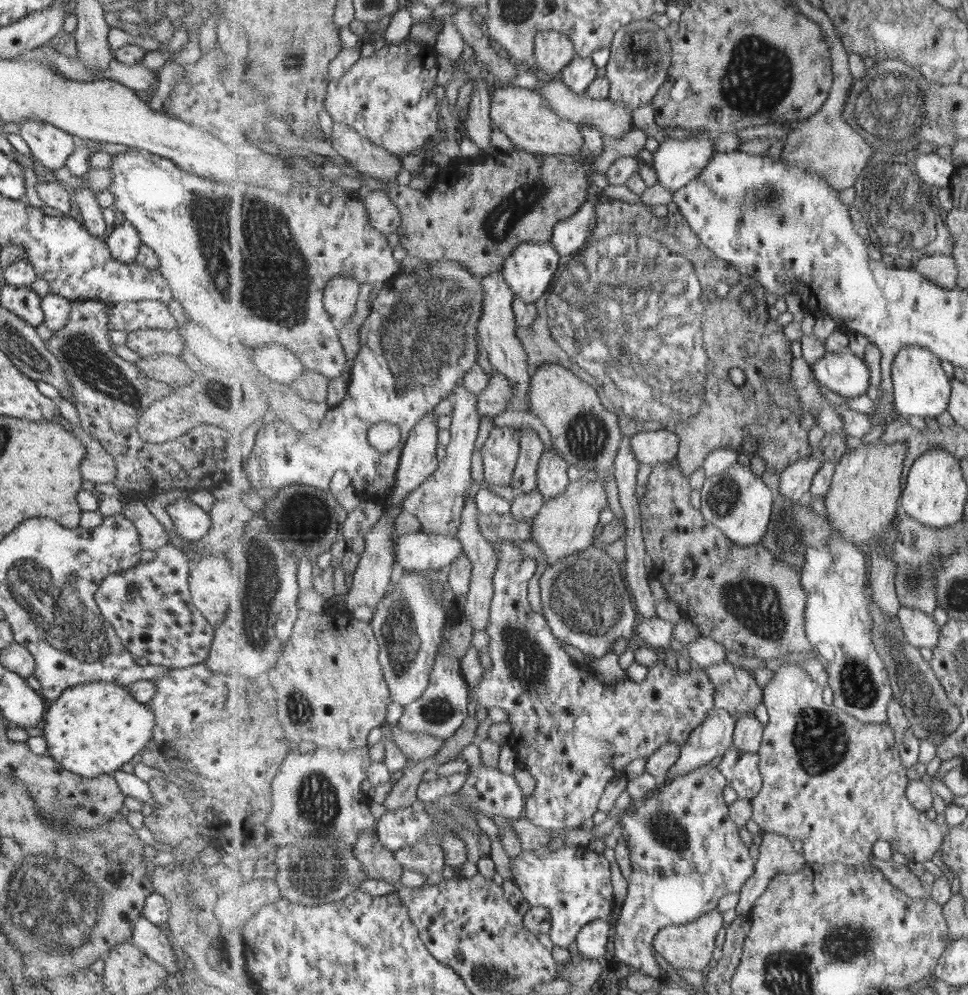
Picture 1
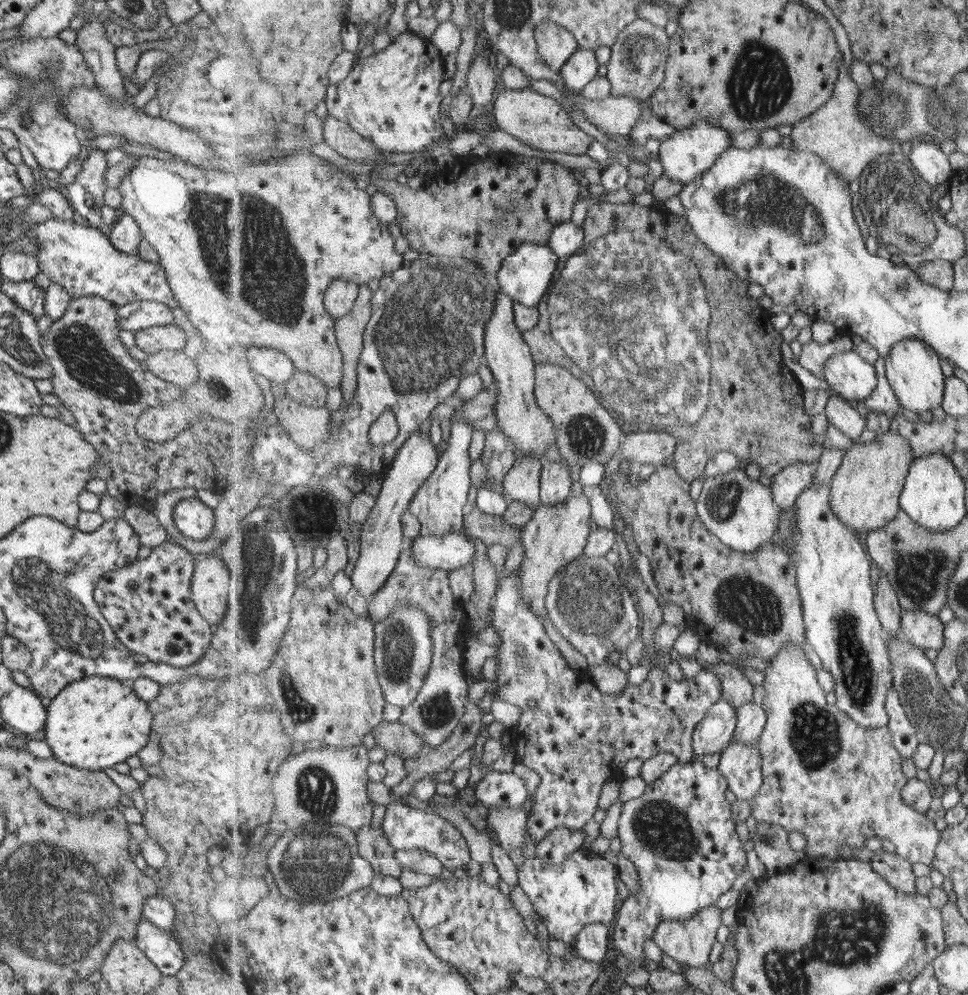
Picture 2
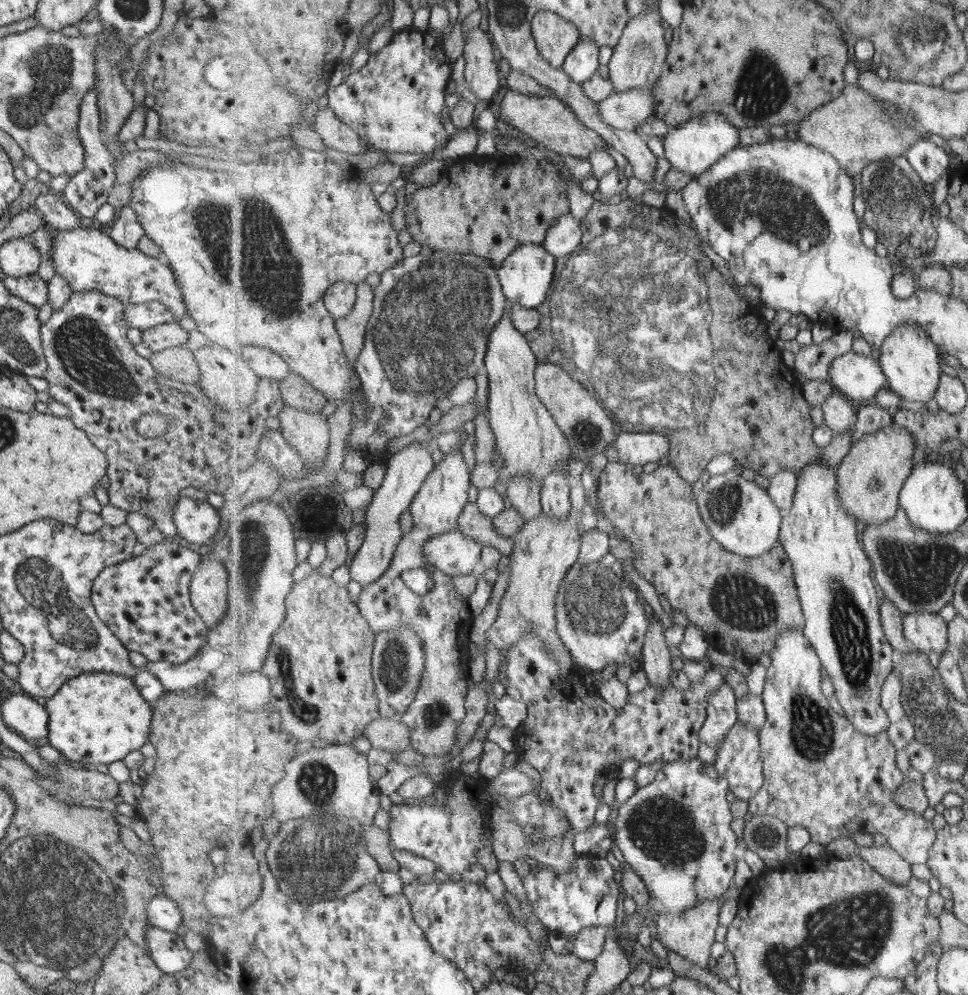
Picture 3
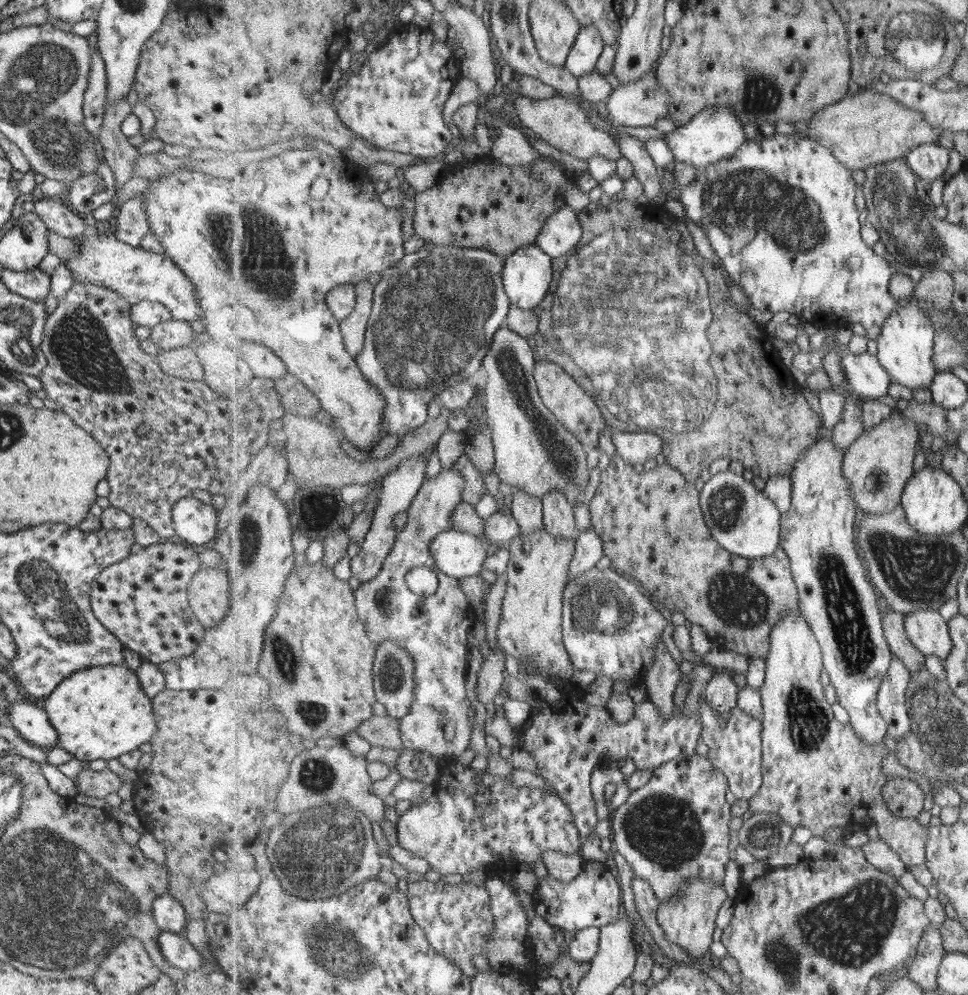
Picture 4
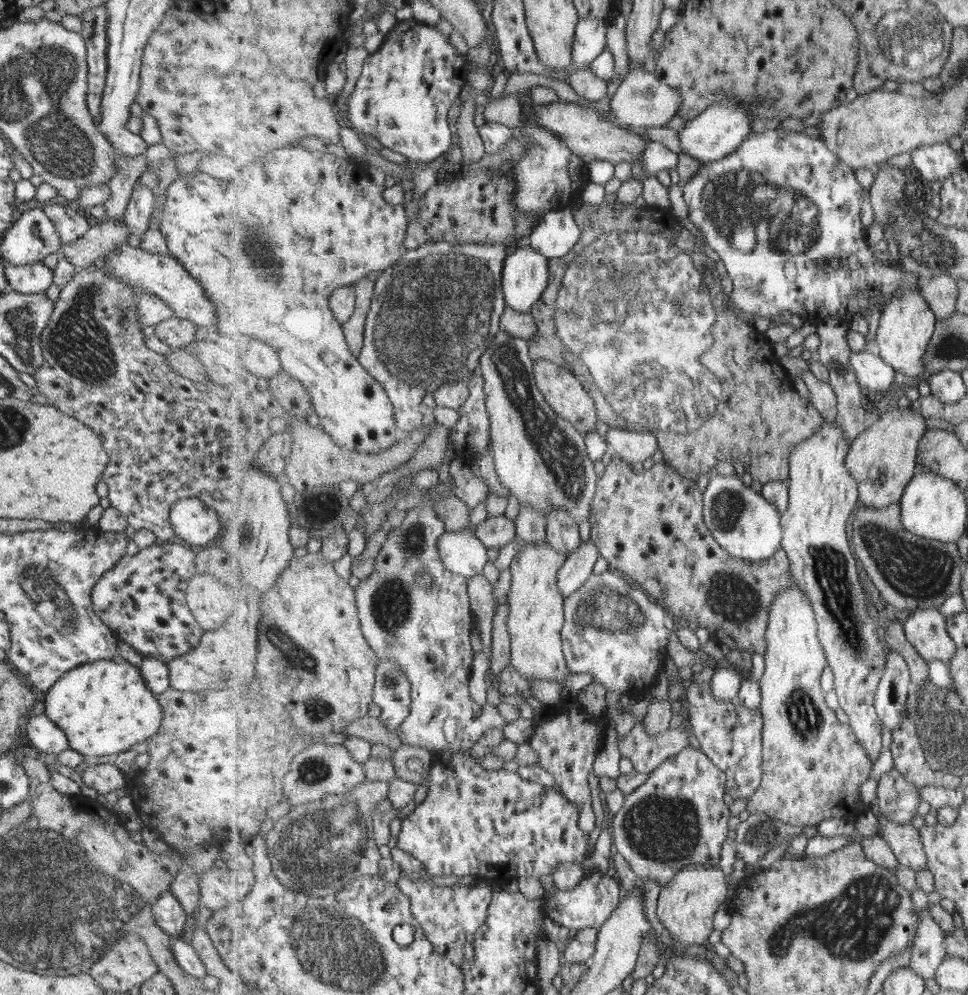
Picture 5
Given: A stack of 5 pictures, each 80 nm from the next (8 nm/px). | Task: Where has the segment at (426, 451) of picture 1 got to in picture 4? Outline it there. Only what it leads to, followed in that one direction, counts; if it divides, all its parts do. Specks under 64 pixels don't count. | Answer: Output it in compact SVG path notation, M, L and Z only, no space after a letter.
M416 455L409 460L403 460L398 469L392 470L383 477L380 493L376 496L376 506L373 509L369 530L360 544L360 550L348 562L350 576L358 579L360 583L367 583L382 572L386 558L390 556L397 540L398 533L393 520L399 512L410 509L412 502L422 489L424 480L426 480L425 472L427 472L427 458L423 455Z

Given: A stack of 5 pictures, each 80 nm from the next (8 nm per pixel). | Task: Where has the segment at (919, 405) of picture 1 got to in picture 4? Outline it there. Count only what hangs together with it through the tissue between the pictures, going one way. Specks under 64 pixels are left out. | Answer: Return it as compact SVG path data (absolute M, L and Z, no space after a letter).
M912 302L902 303L901 308L892 312L877 340L877 355L893 382L911 391L931 389L939 373L934 361L935 335L933 316L927 314L920 306Z

